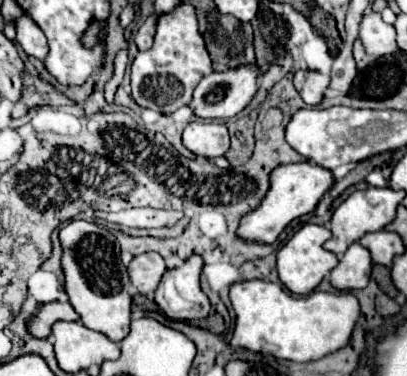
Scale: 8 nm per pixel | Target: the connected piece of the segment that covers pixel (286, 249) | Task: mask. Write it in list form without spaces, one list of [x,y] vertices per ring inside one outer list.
[[[305,224],[279,252],[277,252],[277,270],[279,270],[279,278],[281,282],[287,286],[287,290],[291,290],[293,294],[309,294],[311,290],[315,290],[319,286],[319,282],[325,278],[325,274],[331,272],[331,268],[335,268],[335,264],[339,262],[337,256],[329,250],[323,248],[323,242],[331,238],[329,228],[325,226],[317,226],[317,224]]]

